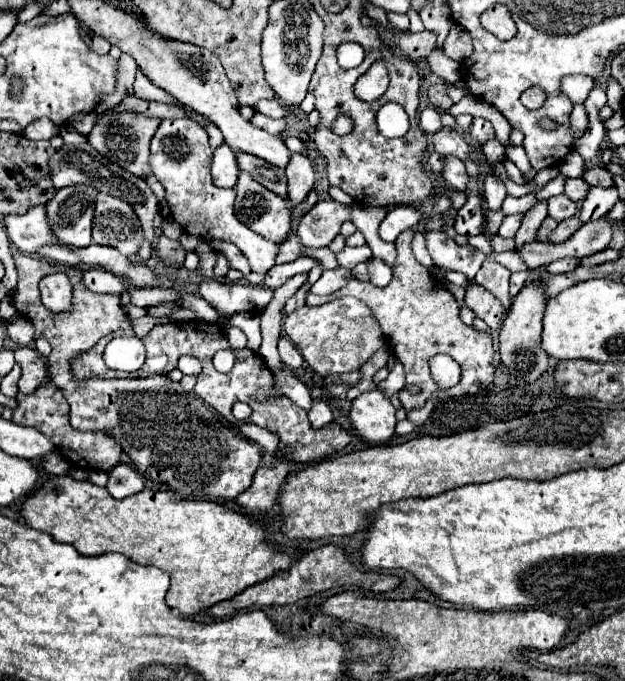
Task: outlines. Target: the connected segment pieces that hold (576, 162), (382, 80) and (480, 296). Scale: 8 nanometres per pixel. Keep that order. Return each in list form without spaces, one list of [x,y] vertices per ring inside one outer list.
[[[572,149],[572,153],[568,153],[568,157],[564,157],[564,161],[558,165],[558,169],[566,177],[582,177],[582,173],[584,173],[586,167],[584,167],[582,155],[576,149]]]
[[[376,61],[354,85],[354,93],[358,99],[372,103],[384,95],[388,87],[388,69],[384,61]]]
[[[470,285],[466,289],[466,297],[464,297],[466,305],[476,313],[476,317],[484,319],[486,325],[490,329],[498,329],[504,321],[504,307],[502,303],[484,287],[480,285]]]

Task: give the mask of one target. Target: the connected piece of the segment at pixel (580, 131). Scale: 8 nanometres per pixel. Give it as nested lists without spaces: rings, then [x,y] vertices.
[[[574,105],[574,111],[570,115],[570,129],[572,129],[572,137],[578,139],[584,135],[588,127],[588,115],[586,115],[586,109],[584,105]]]

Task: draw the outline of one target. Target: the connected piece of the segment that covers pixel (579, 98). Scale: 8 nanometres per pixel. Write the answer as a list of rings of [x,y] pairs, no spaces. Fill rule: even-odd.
[[[566,75],[562,79],[562,85],[560,89],[574,101],[574,103],[584,103],[588,93],[592,91],[594,87],[594,81],[590,77],[584,77],[584,75]]]

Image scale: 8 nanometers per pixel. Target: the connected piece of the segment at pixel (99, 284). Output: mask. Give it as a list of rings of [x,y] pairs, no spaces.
[[[82,269],[82,283],[88,285],[90,291],[96,293],[116,293],[120,295],[124,291],[124,283],[120,277],[104,271],[104,269]]]

